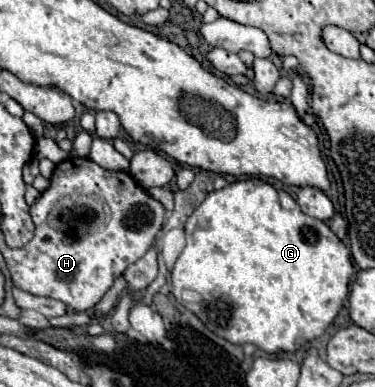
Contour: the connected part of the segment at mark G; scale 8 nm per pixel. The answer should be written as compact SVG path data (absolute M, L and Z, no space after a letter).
M258 177L240 179L240 181L234 181L234 183L226 185L220 191L208 193L204 203L186 221L186 247L180 253L180 257L176 259L176 265L172 269L172 287L174 287L172 293L174 293L174 297L176 297L176 301L180 305L190 309L218 337L222 337L222 339L226 339L226 341L230 341L234 345L252 343L252 345L256 345L258 349L262 349L262 351L266 351L270 355L276 355L276 353L296 353L306 343L310 343L312 339L320 337L334 323L334 319L338 317L338 311L344 305L346 297L348 297L350 277L354 273L350 249L332 233L332 229L324 221L308 217L306 213L302 213L300 207L296 205L296 201L288 193L287 201L282 201L280 195L282 193L278 193L272 185L264 183Z

